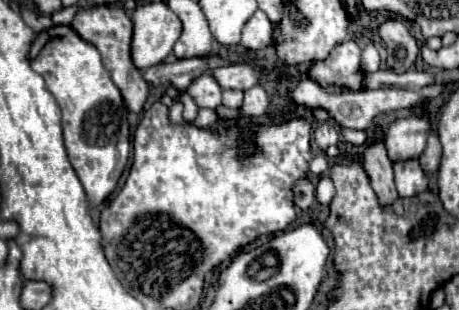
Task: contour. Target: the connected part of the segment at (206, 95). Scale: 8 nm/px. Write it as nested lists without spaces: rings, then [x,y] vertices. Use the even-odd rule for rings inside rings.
[[[211,73],[201,75],[199,79],[195,79],[187,93],[195,99],[195,103],[199,107],[209,107],[209,109],[217,109],[221,105],[221,87],[219,83],[213,79]]]

